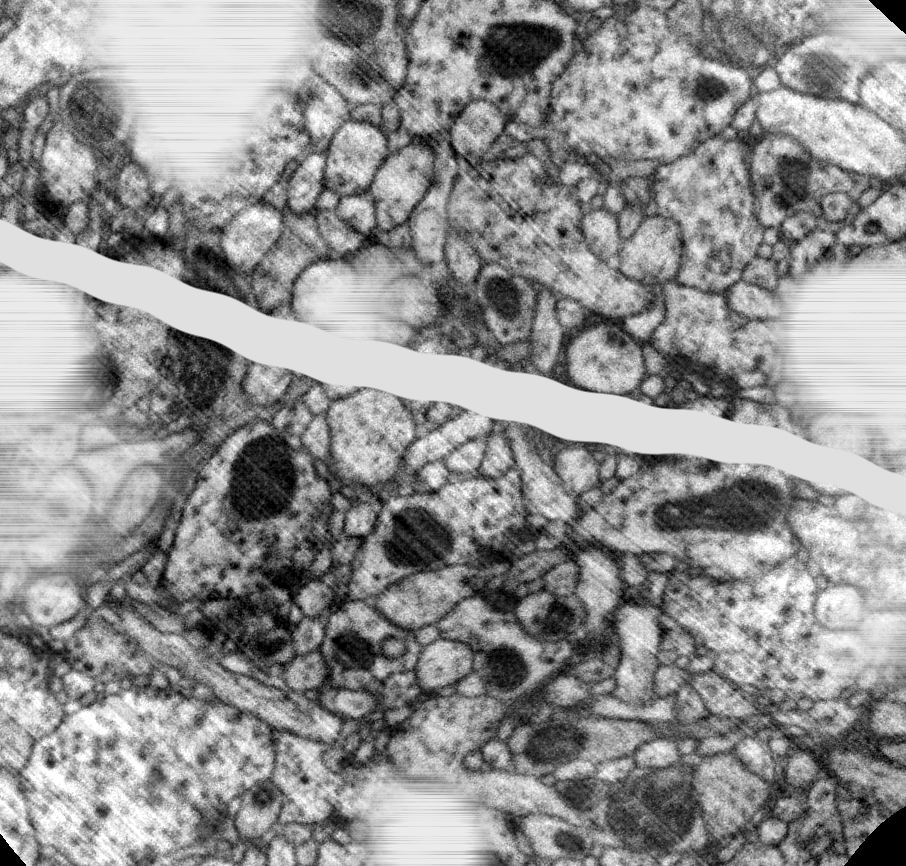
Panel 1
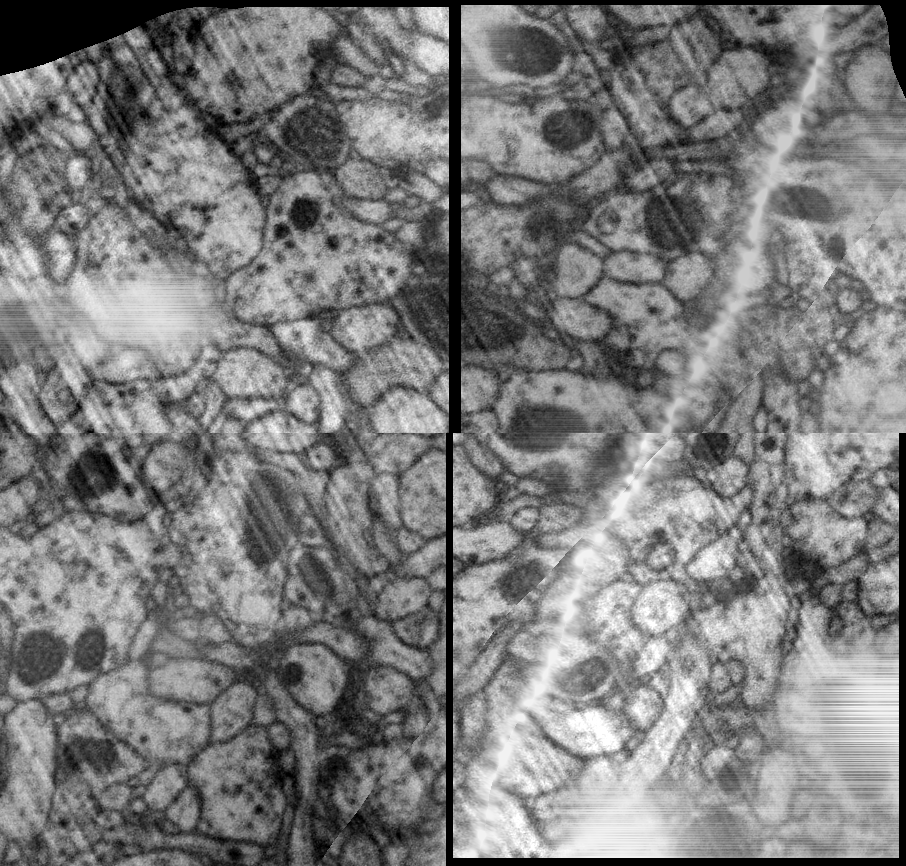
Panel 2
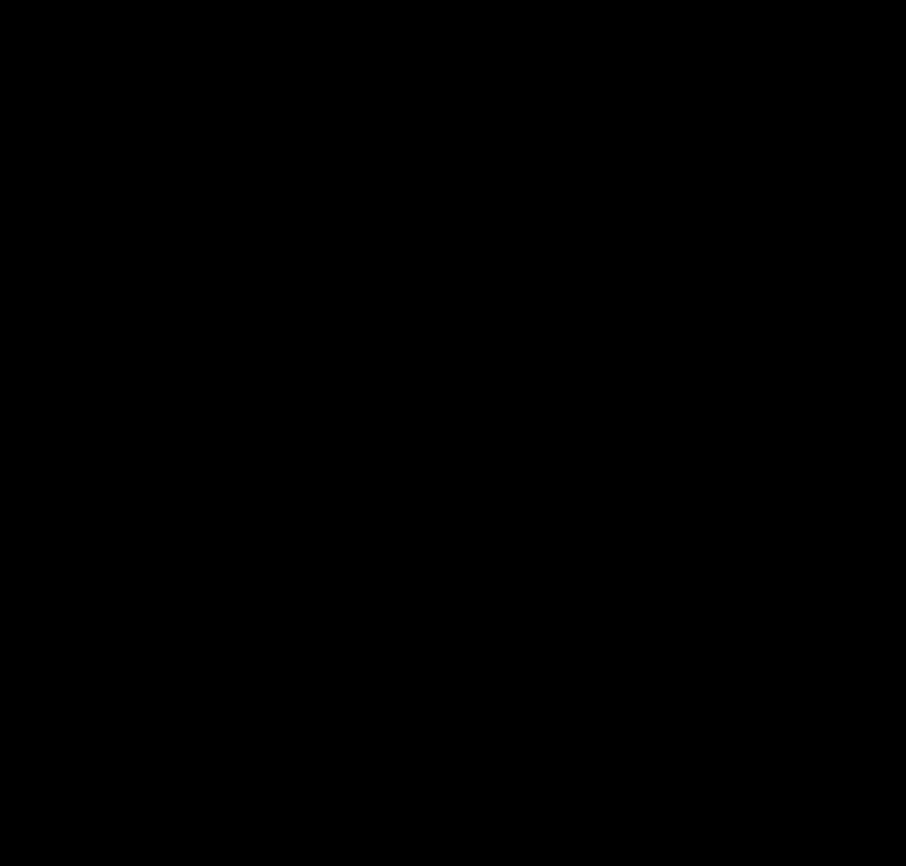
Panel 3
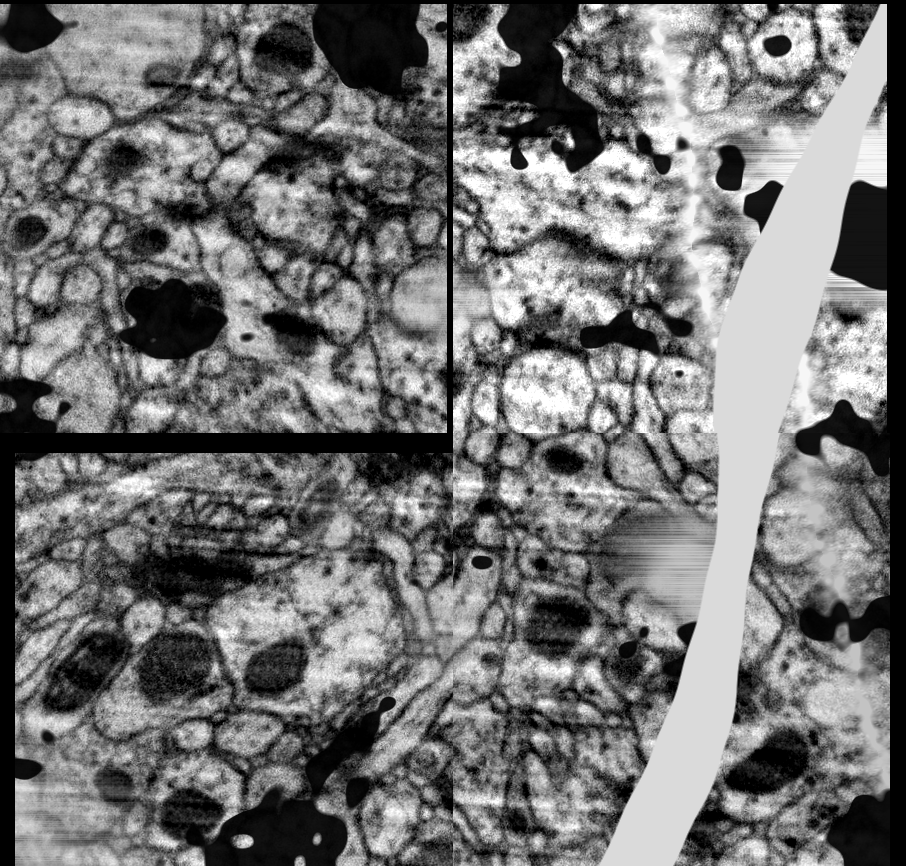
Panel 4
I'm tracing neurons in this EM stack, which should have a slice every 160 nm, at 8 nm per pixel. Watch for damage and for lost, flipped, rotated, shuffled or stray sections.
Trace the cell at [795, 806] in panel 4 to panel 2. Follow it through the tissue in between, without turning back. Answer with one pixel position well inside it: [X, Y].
[5, 454]

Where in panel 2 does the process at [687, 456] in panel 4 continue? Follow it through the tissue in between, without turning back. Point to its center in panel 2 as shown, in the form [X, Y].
[401, 413]

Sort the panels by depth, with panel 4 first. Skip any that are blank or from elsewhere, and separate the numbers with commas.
4, 1, 2

